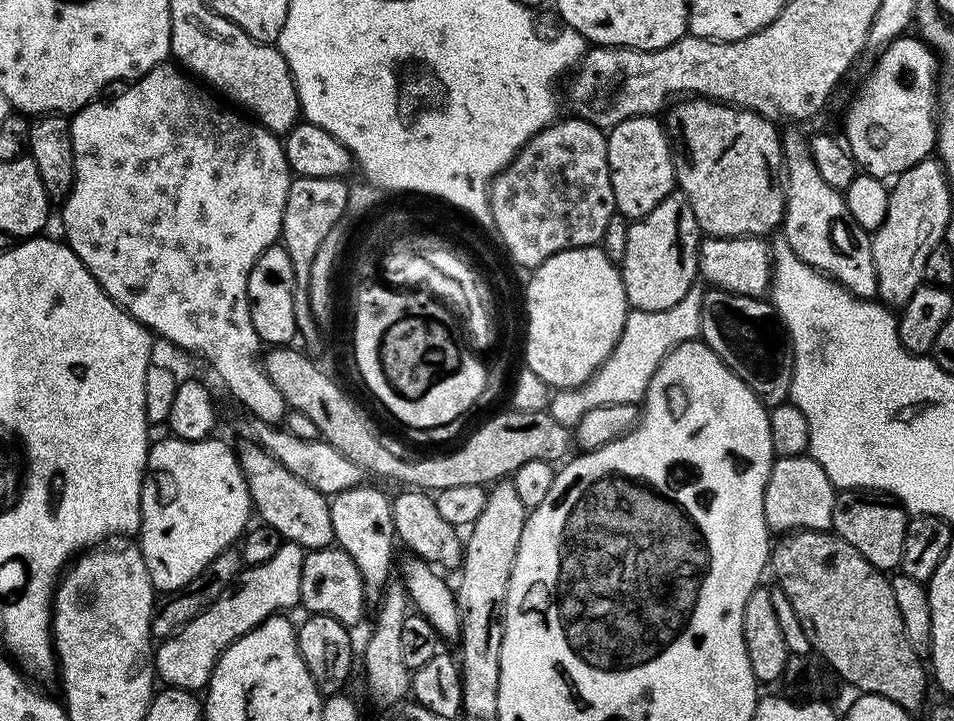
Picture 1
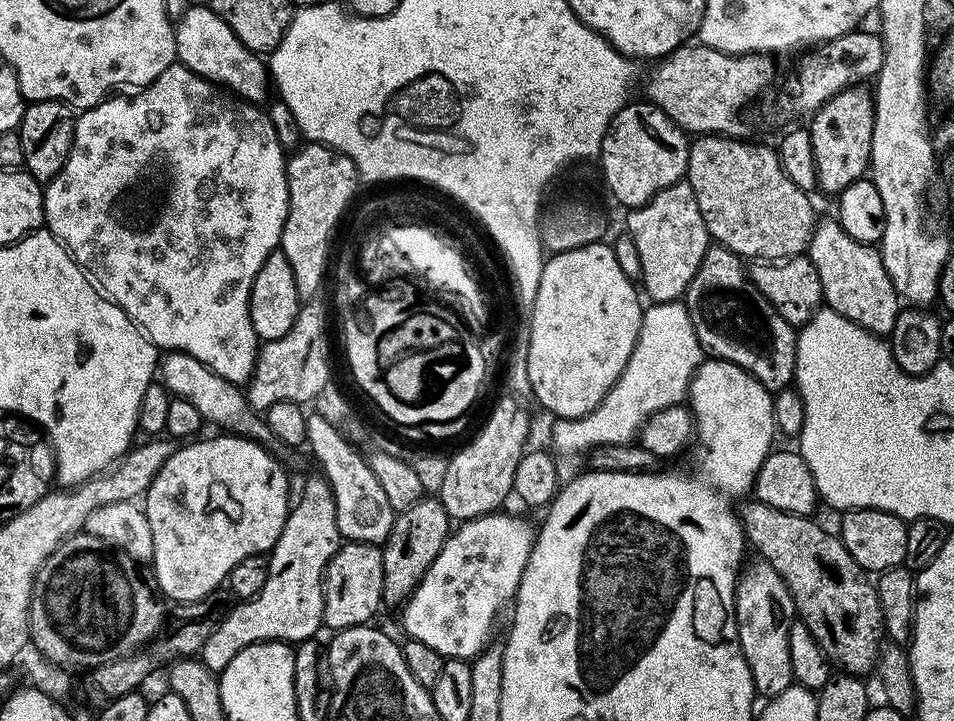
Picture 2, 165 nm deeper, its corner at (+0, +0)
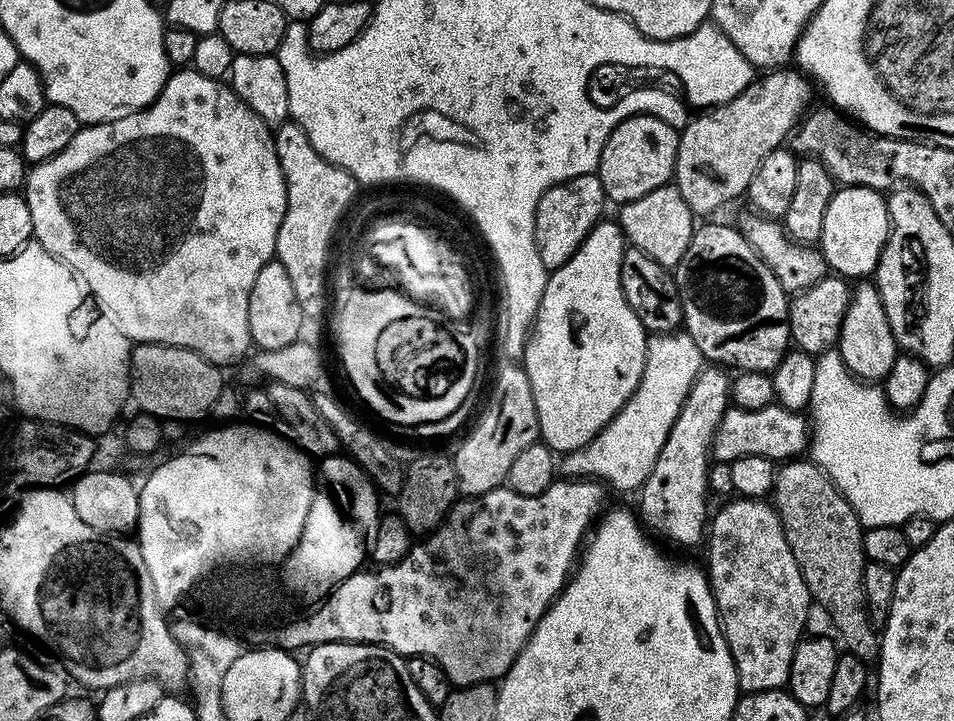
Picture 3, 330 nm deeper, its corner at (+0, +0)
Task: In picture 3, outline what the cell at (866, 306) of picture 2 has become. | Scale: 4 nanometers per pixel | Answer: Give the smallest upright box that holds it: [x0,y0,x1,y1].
[838,282,898,382]

